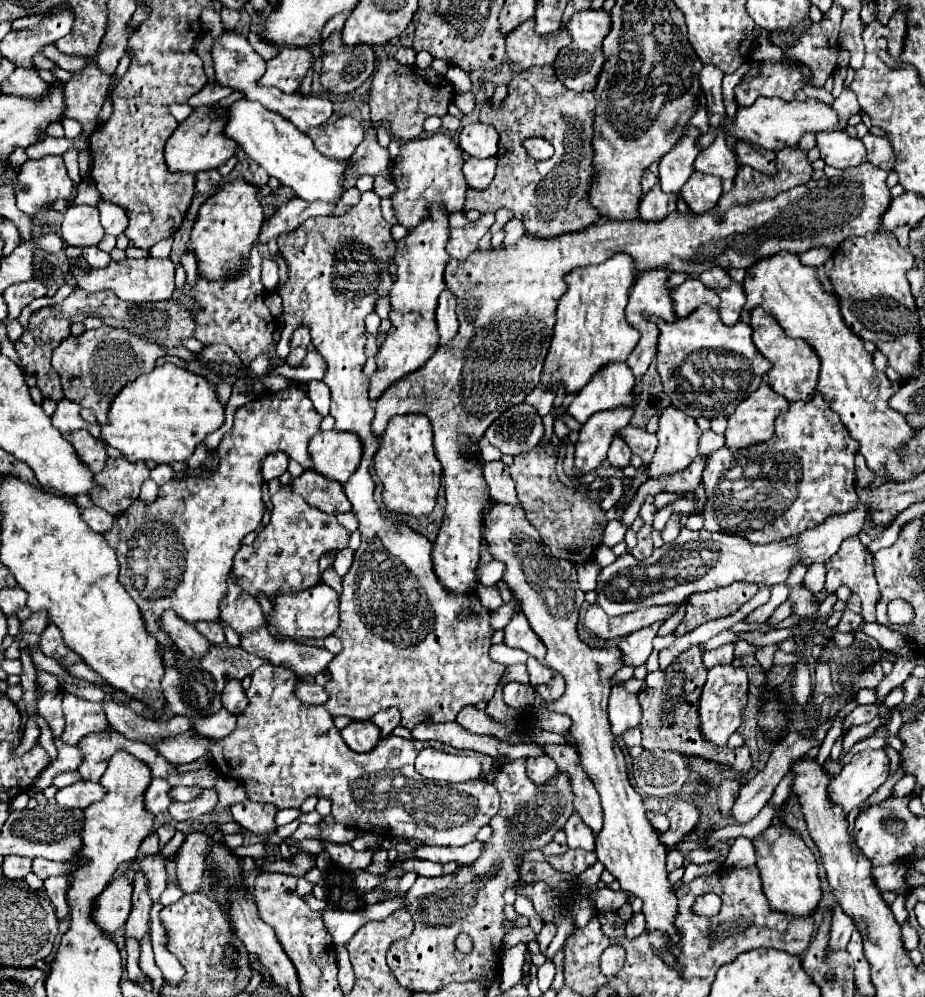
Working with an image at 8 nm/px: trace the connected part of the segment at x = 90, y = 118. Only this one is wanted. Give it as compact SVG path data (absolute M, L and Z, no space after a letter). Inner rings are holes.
M95 64L73 72L73 77L65 83L63 94L67 104L67 118L75 118L83 124L83 138L89 140L97 128L97 114L105 102L109 86L109 76L97 70Z

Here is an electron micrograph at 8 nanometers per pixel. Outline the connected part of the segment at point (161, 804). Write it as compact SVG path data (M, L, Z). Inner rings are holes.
M153 778L151 784L147 786L147 792L145 792L145 808L147 808L151 814L155 814L155 816L167 812L169 804L175 802L173 798L167 796L169 790L171 790L171 786L169 786L165 780Z

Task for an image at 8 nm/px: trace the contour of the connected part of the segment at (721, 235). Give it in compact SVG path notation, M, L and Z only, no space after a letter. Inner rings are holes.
M861 164L855 168L843 170L839 176L809 180L807 184L795 186L787 192L781 192L773 200L759 200L751 204L735 204L727 212L719 212L717 208L705 214L693 212L673 212L659 222L643 222L643 220L603 220L579 232L567 232L563 236L551 240L539 240L533 236L521 236L517 246L501 246L489 250L475 250L467 260L451 258L447 262L447 288L457 298L457 318L459 318L459 334L447 344L439 346L435 356L427 360L423 368L405 376L397 384L393 384L377 402L375 402L375 420L373 430L377 436L385 432L389 418L395 414L425 414L431 420L435 434L435 452L443 466L445 480L445 496L447 510L437 534L437 540L431 550L433 570L447 588L447 592L469 594L475 590L475 566L479 562L481 550L481 524L483 514L493 502L489 496L489 488L483 480L481 462L467 460L459 454L461 446L457 438L467 434L475 440L483 438L487 426L497 420L507 408L521 404L525 396L539 386L543 362L549 350L549 342L555 326L555 308L561 300L563 292L567 292L565 276L575 268L585 268L589 264L601 264L611 256L623 252L635 260L635 270L655 270L667 268L669 272L685 272L689 276L699 276L711 266L721 268L751 268L755 260L763 256L775 256L781 250L787 252L807 252L811 248L827 248L835 252L839 244L849 236L863 236L867 232L877 232L881 228L881 216L887 212L891 204L891 194L885 184L887 172L875 168L873 164Z

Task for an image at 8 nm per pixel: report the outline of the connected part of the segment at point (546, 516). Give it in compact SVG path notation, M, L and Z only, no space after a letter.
M551 442L543 448L533 448L519 454L511 464L511 478L517 484L517 496L527 520L539 530L543 542L551 548L551 554L573 564L585 564L595 558L595 550L603 540L609 520L599 498L589 498L587 494L559 482L555 470L557 458L559 452Z

